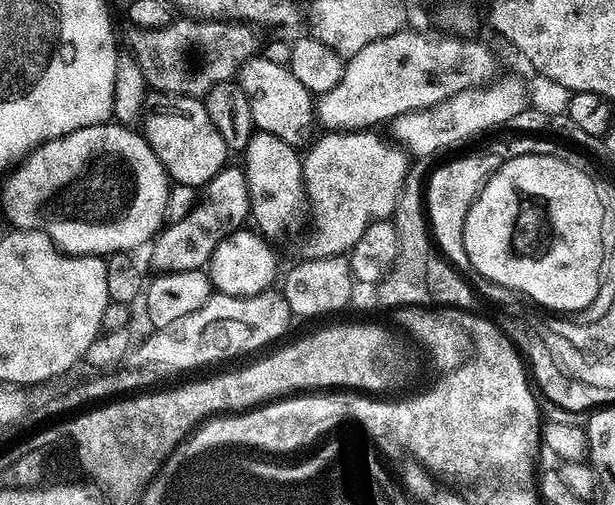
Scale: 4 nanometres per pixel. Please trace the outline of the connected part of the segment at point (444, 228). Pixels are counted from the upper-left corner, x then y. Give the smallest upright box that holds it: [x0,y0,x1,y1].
[422,153,502,297]

